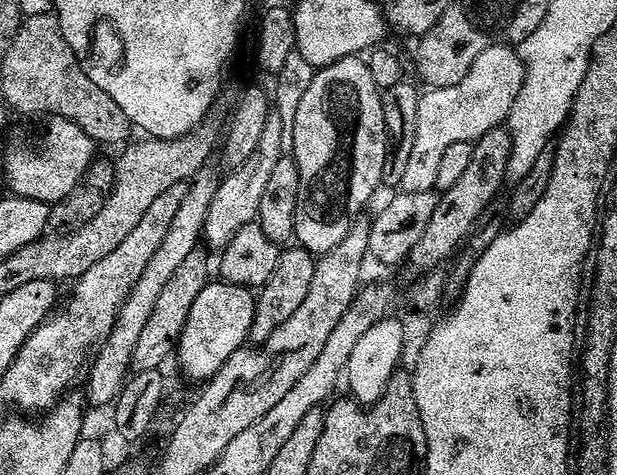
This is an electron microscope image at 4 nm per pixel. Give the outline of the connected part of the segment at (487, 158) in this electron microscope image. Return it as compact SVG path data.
M500 126L481 134L481 138L472 143L471 149L473 158L469 158L468 168L463 171L461 178L457 178L457 182L453 182L453 186L442 189L437 210L433 210L433 216L425 226L425 234L421 234L410 250L409 264L415 268L425 270L441 263L447 255L450 257L472 233L477 216L485 206L492 204L498 197L495 195L499 192L499 186L508 177L507 163L511 157L511 135L506 127Z

